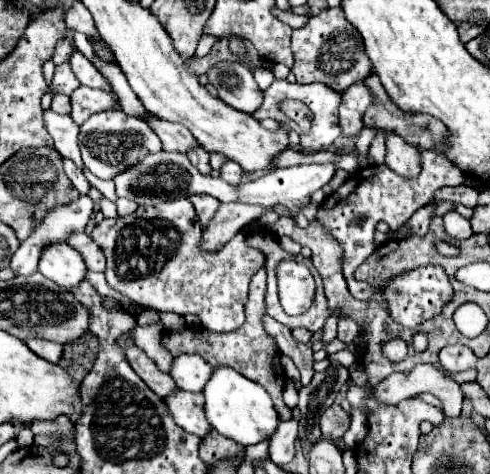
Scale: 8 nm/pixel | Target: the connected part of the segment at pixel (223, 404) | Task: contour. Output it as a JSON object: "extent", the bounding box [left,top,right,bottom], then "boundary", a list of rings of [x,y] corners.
{"extent":[204,365,280,445],"boundary":[[[218,365],[214,367],[206,387],[204,387],[204,413],[208,423],[222,433],[224,437],[234,439],[240,445],[254,445],[262,439],[268,439],[274,435],[280,419],[272,405],[270,395],[266,389],[262,389],[258,383],[250,381],[242,373],[234,371],[230,365]]]}

